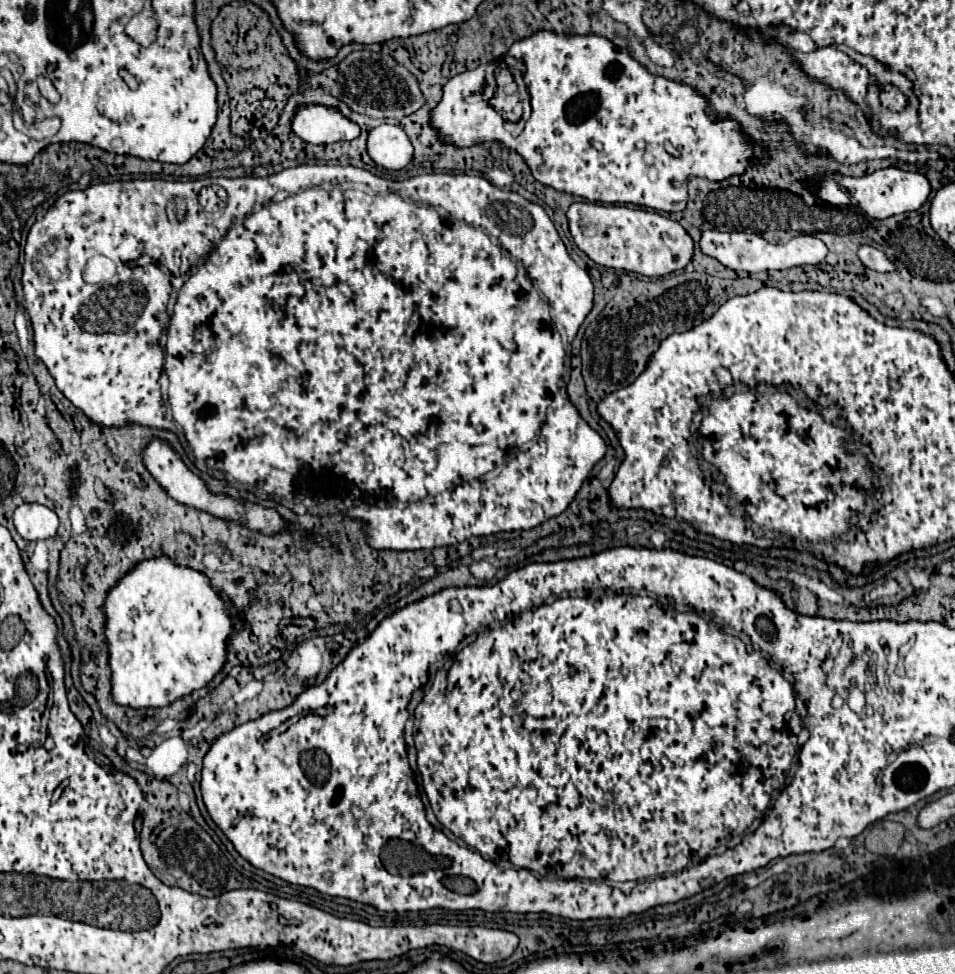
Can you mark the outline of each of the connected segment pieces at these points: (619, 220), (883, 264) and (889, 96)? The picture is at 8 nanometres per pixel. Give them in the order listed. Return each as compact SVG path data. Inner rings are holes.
M572 203L566 217L578 249L584 251L594 263L604 267L660 277L676 269L684 269L694 251L694 241L684 231L684 227L678 221L666 219L656 211L630 209L622 205ZM590 225L594 227L592 235Z
M862 245L860 251L858 251L858 257L868 269L874 269L874 271L880 271L880 273L888 273L888 271L896 269L896 265L886 257L886 253L876 249L876 247Z
M894 85L880 87L880 97L878 99L880 99L880 105L886 105L890 111L904 111L906 109L906 97Z

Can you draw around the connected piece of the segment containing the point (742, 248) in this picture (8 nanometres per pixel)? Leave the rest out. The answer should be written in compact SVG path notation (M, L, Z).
M706 230L702 233L700 240L700 251L704 255L716 257L724 267L734 269L734 271L748 271L748 273L758 273L758 271L772 271L772 269L790 269L790 267L800 267L800 265L818 265L824 261L828 249L826 245L816 237L816 241L804 241L804 239L790 239L784 245L772 245L760 235L748 231L718 232Z

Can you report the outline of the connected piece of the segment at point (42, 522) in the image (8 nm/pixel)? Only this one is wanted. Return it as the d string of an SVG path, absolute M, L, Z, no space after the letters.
M24 503L14 509L14 527L26 541L40 541L56 535L58 515L38 503Z

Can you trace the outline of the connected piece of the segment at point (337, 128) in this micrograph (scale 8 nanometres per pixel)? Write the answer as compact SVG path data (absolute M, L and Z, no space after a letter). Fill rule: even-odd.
M310 105L298 109L292 121L294 133L314 145L334 143L334 141L350 141L356 139L360 127L348 121L336 109L328 109L324 105Z

